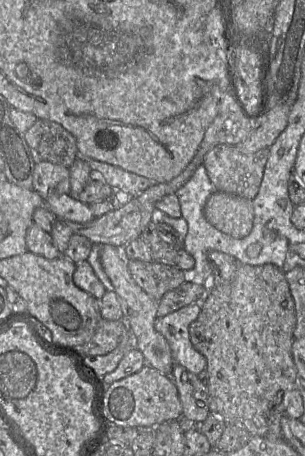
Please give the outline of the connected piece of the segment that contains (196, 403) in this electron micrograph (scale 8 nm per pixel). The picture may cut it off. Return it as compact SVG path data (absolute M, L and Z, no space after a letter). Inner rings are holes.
M179 364L173 365L170 377L177 388L183 416L196 423L204 421L210 413L205 382Z

